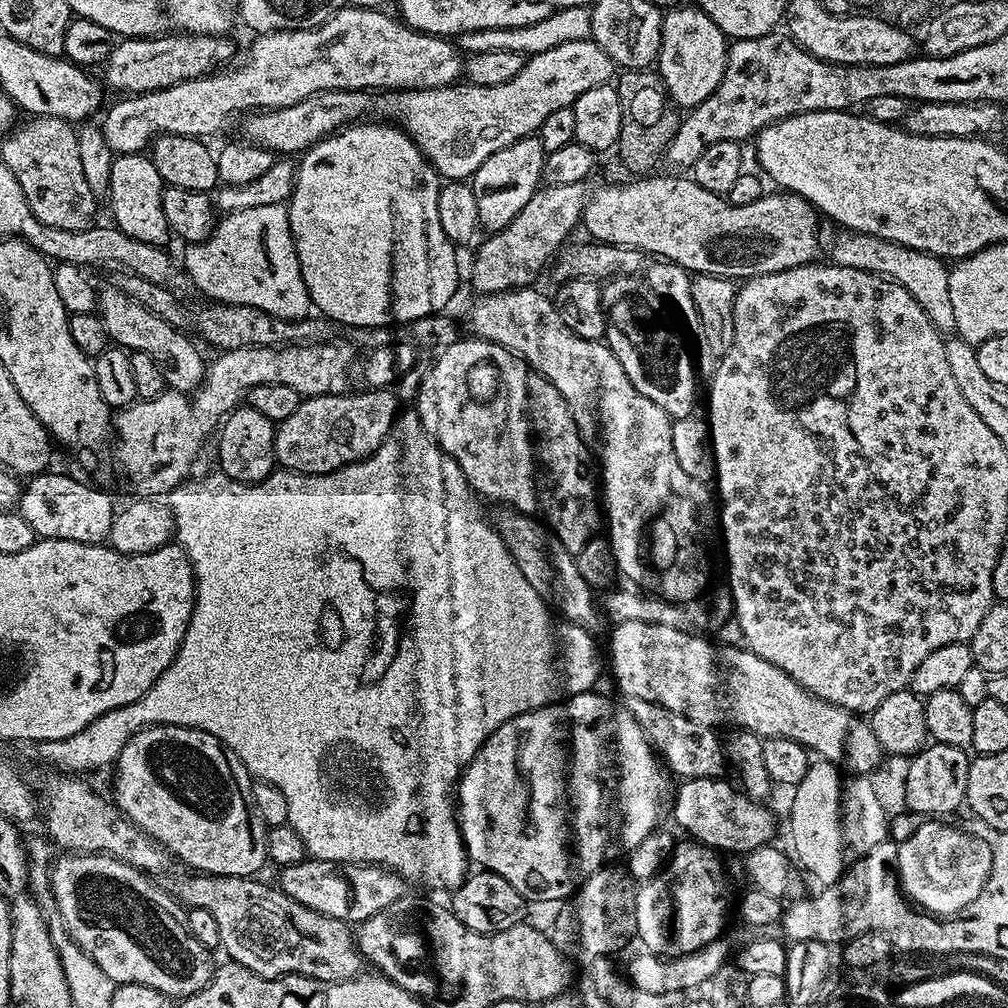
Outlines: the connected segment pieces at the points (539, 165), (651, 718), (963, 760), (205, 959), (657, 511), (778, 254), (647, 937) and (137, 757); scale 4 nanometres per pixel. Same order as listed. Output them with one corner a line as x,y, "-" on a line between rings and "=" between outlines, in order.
533,134
498,150
498,154
490,154
490,158
478,166
470,183
478,202
480,227
485,233
501,232
510,226
510,222
514,222
514,214
518,214
518,210
522,210
522,206
534,198
537,188
542,184
545,155
539,135
=
642,698
628,700
626,704
629,714
642,726
648,741
656,749
656,755
673,777
681,781
694,778
721,779
725,775
724,768
729,767
728,757
717,729
702,726
702,722
694,722
690,718
682,718
682,714
674,714
674,710
666,710
654,702
642,702
=
929,743
909,759
906,777
907,811
917,812
925,818
948,818
966,804
966,778
970,778
972,761
969,753
958,746
=
101,852
60,855
55,857
52,865
52,893
58,914
62,914
70,938
74,938
74,942
98,962
98,967
115,984
154,986
154,990
162,990
162,994
183,998
193,996
212,981
213,953
188,933
187,923
181,919
181,905
163,887
160,889
148,873
139,872
134,866
=
536,286
515,288
513,292
476,298
468,312
468,328
472,331
469,333
475,339
488,340
525,360
530,368
552,383
562,398
566,398
566,406
580,436
594,453
598,465
606,535
614,550
619,575
633,580
631,583
637,589
662,600
691,602
697,596
703,596
713,583
712,543
718,540
718,512
709,485
694,482
694,478
678,466
674,441
670,438
673,419
666,414
666,410
662,410
658,402
650,402
646,394
638,394
638,390
634,390
634,382
626,378
622,362
614,358
607,343
574,334
574,330
562,322
562,314
558,314
553,297
543,296
538,289
=
648,174
643,178
632,178
629,184
612,184
609,188
597,187
592,196
588,199
588,205
584,208
584,219
582,221
583,231
588,231
593,241
602,244
616,244
626,246
627,248
636,248
652,258
663,258
665,261
682,266
689,274
710,274
711,276
727,276
729,278
751,278
761,276
762,274
774,274
782,270
797,268
803,264
810,264
821,259
820,256
820,220
821,213
817,212
808,201
795,194
779,194
772,196
765,194
758,198
758,202
750,202
746,206
734,206
728,203
727,199
710,190
702,190
696,181
684,176
656,176
657,174
=
695,842
681,843
676,851
672,853
672,857
668,860
667,866
656,875
652,880
645,880
637,887
637,930
636,936
638,940
644,943
643,947
649,952
653,952
656,956
671,958
673,956
685,956
686,954
694,954
694,950
702,950
702,946
706,946
710,942
721,939
724,928
724,864
721,853
719,851
707,848
705,844
=
154,724
151,728
144,728
142,731
134,733
126,742
126,746
122,746
122,754
118,754
114,771
116,771
116,796
114,795
114,803
120,809
120,813
126,818
130,818
130,822
138,825
150,838
158,841
167,852
172,853
179,863
181,860
182,863
189,864
192,867
189,869
205,876
251,877
255,877
259,873
256,871
263,864
266,864
268,860
266,828
252,807
253,781
242,775
242,768
236,757
229,752
225,744
218,738
214,738
214,734
206,734
206,730
198,730
197,728
179,728
173,724

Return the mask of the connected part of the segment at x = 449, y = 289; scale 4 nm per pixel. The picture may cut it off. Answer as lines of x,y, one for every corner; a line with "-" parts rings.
392,122
349,124
347,128
341,128
339,132
324,137
299,157
296,164
296,185
286,207
302,270
302,282
306,282
308,296
312,299
312,308
321,317
328,317
340,326
386,327
440,314
447,309
444,307
455,298
456,287
460,284
460,268
456,265
457,245
452,244
450,238
446,238
446,230
442,230
442,222
438,222
438,194
441,183
442,177
435,166
420,153
418,146
407,132
403,128
397,128

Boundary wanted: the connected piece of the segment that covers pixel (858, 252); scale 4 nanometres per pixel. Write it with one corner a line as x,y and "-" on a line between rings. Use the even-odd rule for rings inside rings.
847,230
839,233
836,245
832,248
831,263
841,264
843,268
866,270
876,276
885,276
887,280
895,280
901,284
911,296
926,310
932,320
932,325
939,328
941,333
955,333
954,310
950,303
950,268
938,256
931,256
929,252
914,250
910,246
902,246
898,242
883,240
877,236
867,236
861,232

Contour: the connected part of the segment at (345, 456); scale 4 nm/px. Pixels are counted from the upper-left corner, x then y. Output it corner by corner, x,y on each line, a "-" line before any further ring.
414,367
395,384
394,391
392,388
368,388
364,392
352,390
347,394
339,392
301,399
298,410
276,424
274,454
277,465
290,472
301,472
303,476
317,476
364,460
374,454
390,434
402,408
396,396
400,400
415,401
423,380
424,372

